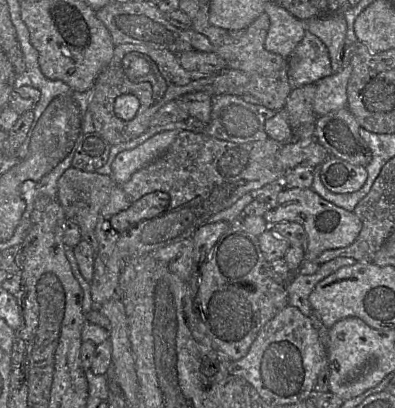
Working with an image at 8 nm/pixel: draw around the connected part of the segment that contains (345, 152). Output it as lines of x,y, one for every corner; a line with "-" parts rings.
348,107
330,112
317,118
315,139
330,157
366,167
372,154
359,135
359,124

